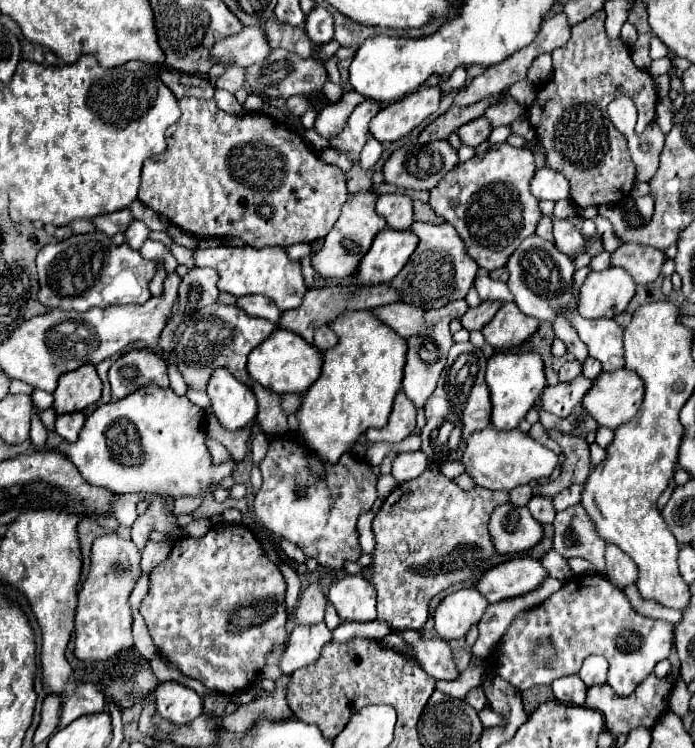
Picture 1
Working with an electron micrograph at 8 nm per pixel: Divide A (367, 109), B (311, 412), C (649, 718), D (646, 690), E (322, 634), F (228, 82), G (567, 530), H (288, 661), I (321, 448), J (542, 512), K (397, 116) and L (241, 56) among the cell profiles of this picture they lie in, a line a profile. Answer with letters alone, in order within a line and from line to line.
A
B I
C D
E H
F
G
J
K
L

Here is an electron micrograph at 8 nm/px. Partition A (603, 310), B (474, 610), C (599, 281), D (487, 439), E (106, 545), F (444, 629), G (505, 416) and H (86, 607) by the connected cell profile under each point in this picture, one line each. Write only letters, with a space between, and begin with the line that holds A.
A C
B F
D
E H
G

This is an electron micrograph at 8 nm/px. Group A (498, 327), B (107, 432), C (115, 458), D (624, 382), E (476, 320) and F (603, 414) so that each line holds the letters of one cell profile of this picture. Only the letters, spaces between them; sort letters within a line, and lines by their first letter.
A
B C
D F
E

